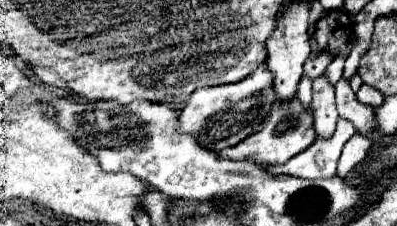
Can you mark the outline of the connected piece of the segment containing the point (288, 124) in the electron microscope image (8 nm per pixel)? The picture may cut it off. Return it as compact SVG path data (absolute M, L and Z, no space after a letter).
M294 97L292 101L284 103L284 105L276 105L270 113L270 117L264 121L264 129L246 137L244 141L240 141L236 147L228 147L222 153L222 157L234 159L234 161L252 161L256 165L266 163L266 165L280 165L286 163L290 157L302 153L304 149L308 149L308 145L312 145L312 141L316 141L316 131L312 129L312 111L310 107L302 107L300 101Z

